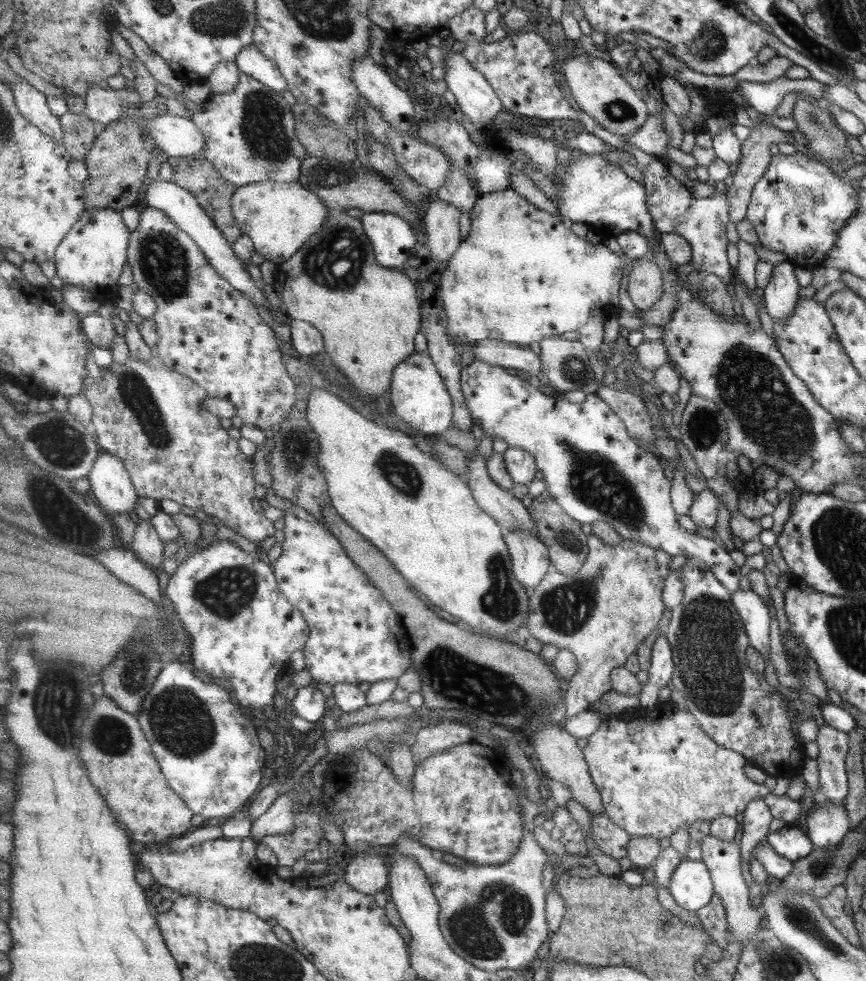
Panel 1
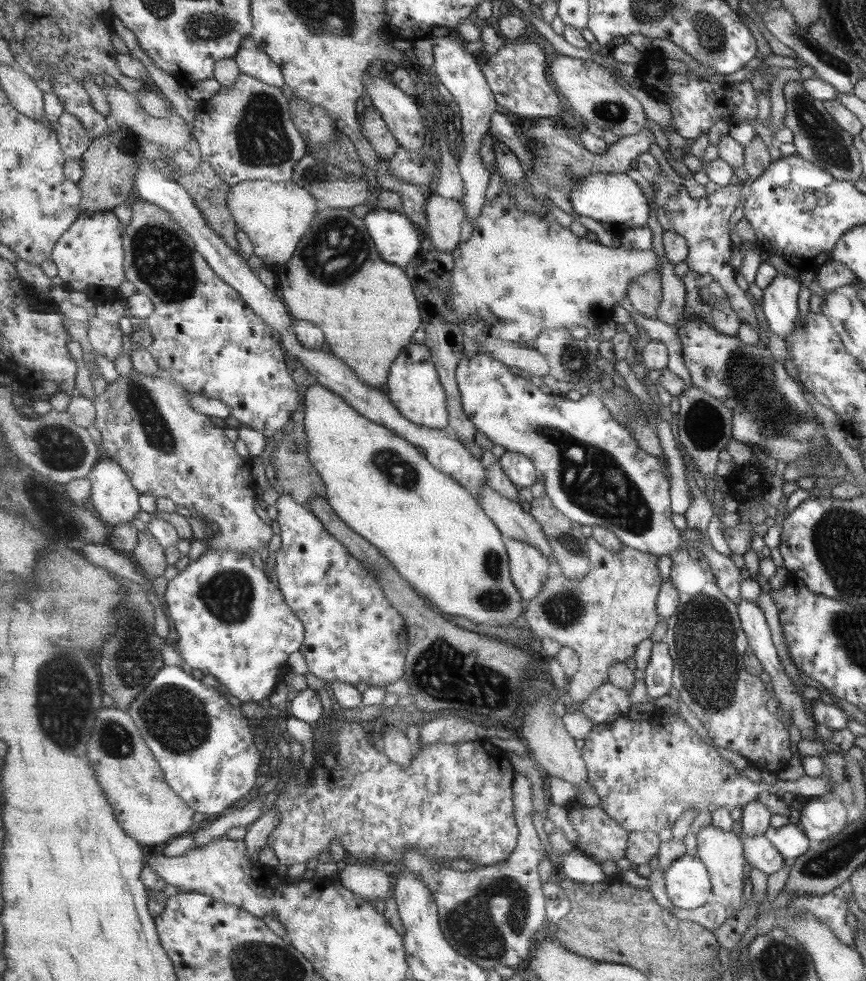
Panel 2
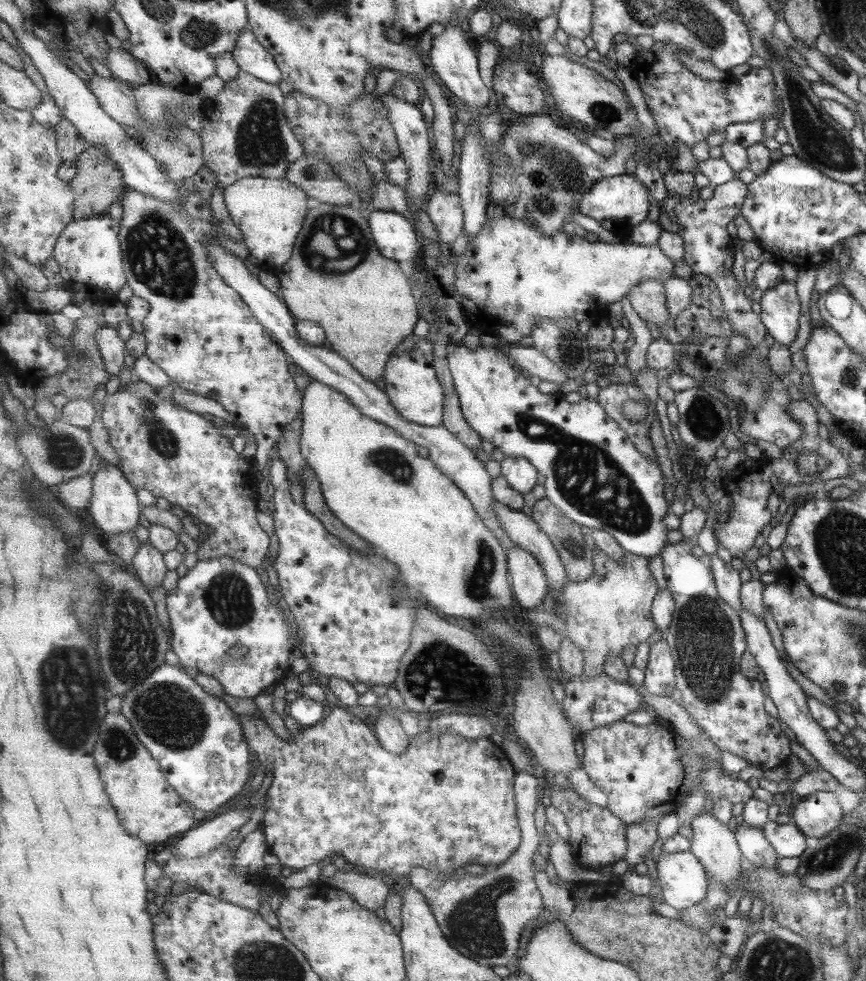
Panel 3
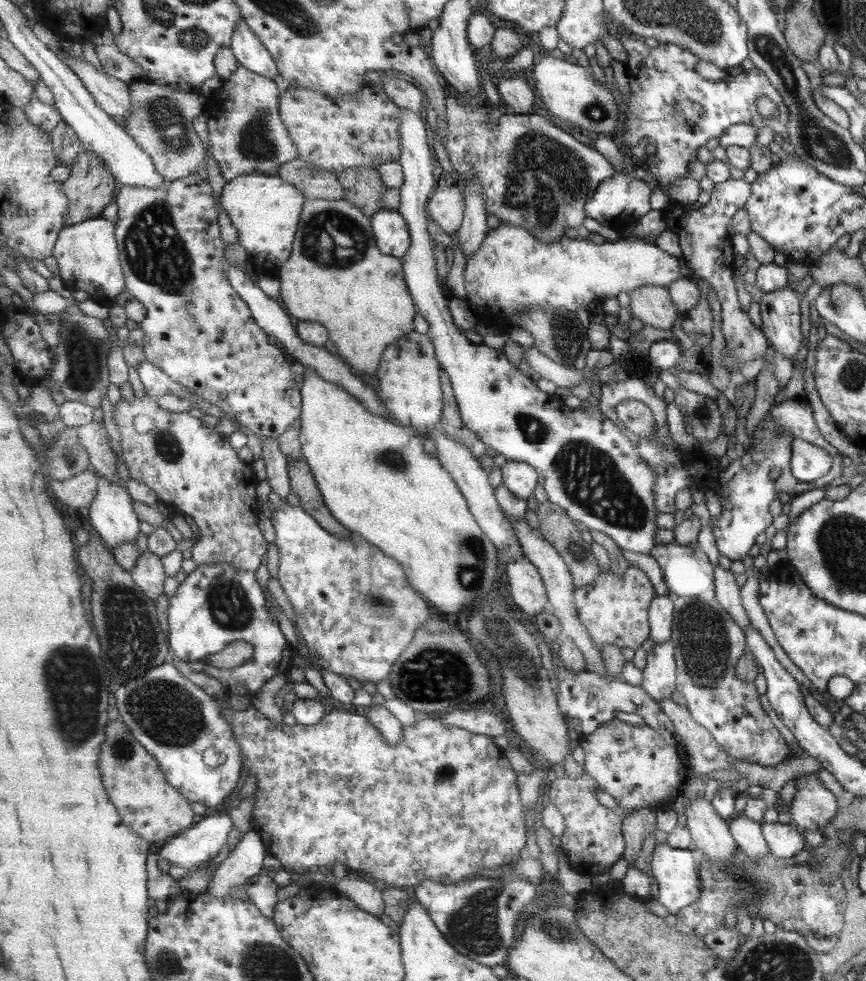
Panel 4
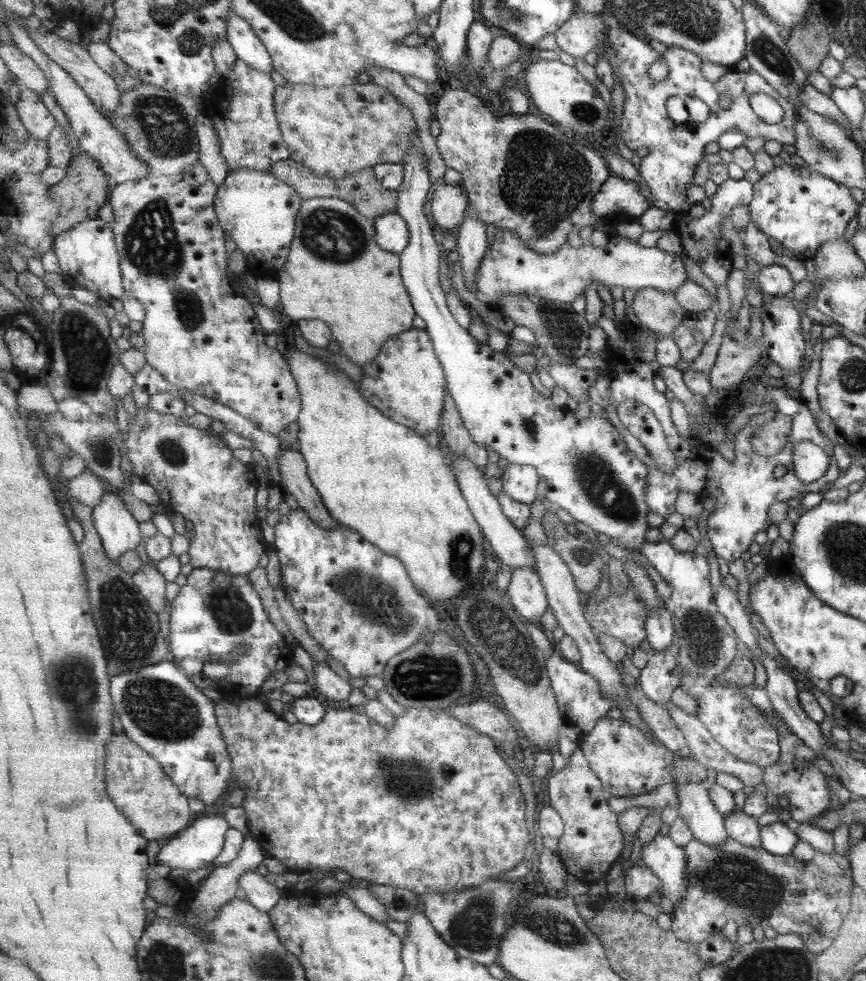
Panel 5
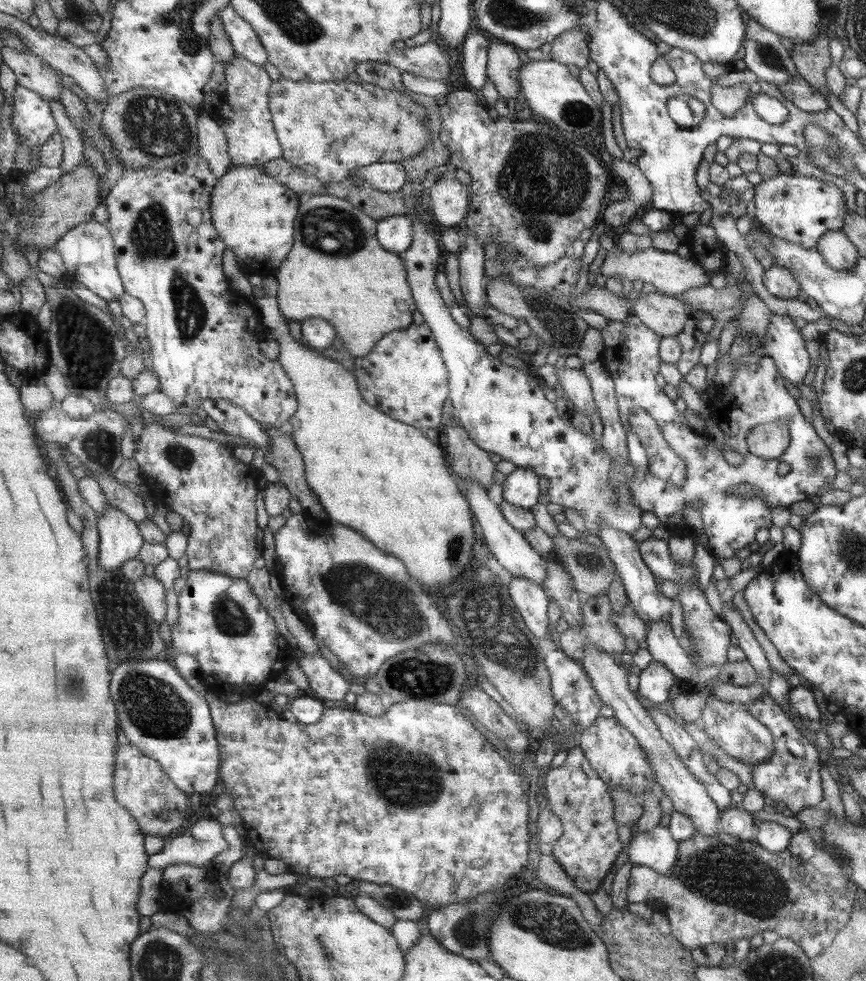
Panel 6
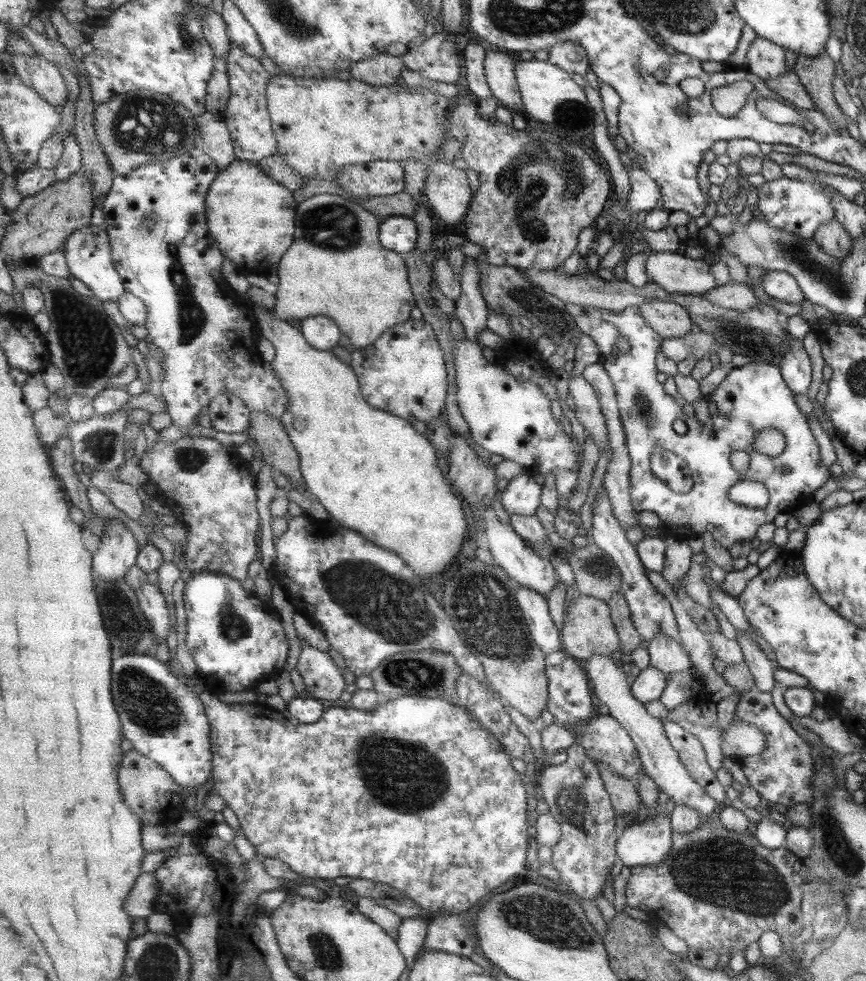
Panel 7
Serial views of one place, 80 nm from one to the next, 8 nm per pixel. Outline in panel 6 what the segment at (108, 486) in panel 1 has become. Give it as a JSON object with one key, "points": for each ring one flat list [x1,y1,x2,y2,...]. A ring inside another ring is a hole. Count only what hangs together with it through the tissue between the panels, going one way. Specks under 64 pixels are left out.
{"points":[[109,507,98,517,98,530,99,563,103,571,121,571,127,563,140,556,145,542,139,533,138,523,117,507]]}

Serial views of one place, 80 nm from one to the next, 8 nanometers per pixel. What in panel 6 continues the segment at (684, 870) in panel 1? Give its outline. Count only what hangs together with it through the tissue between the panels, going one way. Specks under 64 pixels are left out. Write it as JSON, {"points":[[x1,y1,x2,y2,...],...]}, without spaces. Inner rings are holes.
{"points":[[657,823,648,831,632,829,625,852,631,864,646,866,666,875,676,861,677,849,677,842,669,829]]}

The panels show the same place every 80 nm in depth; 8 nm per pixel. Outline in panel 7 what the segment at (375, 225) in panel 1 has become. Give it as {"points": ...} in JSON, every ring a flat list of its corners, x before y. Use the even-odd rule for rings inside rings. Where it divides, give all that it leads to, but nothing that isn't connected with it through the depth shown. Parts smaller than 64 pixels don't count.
{"points":[[392,216,381,222,382,245,404,256,417,248,420,233,415,220,404,216]]}

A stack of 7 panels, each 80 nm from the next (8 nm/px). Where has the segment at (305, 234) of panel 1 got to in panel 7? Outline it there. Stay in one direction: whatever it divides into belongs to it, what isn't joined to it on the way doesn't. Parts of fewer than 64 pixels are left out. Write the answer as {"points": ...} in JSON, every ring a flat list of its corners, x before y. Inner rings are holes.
{"points":[[236,160,225,172,219,174,210,186,211,190,206,198,208,209,208,225,211,235,219,242,225,258,231,260,242,271,267,273,269,266,278,264,288,252,294,241,296,232,296,216,298,206,296,195,292,190,271,178,257,164]]}

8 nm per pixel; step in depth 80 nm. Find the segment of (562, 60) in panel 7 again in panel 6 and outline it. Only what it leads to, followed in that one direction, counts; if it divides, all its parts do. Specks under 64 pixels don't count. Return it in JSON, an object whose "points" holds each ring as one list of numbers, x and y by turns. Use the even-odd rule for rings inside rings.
{"points":[[571,29,551,42,551,61,583,69,587,65,589,41,583,31]]}

